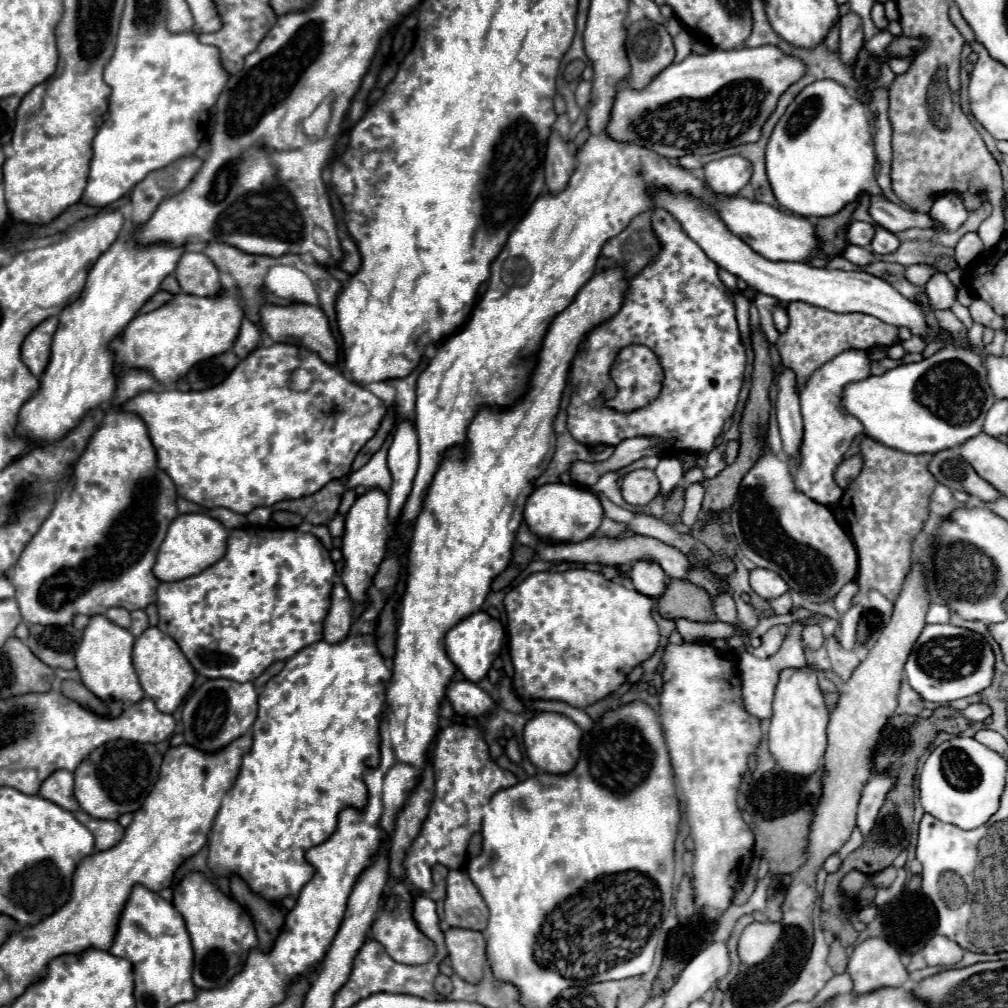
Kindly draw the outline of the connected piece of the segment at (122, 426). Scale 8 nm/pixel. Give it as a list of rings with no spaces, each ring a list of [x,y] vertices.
[[[140,369],[124,373],[112,407],[106,411],[98,431],[88,441],[86,451],[76,461],[66,487],[60,489],[52,513],[24,547],[12,571],[16,603],[24,621],[36,625],[70,625],[78,613],[104,615],[110,607],[134,611],[146,609],[156,601],[156,587],[160,581],[154,577],[152,567],[168,525],[178,515],[176,489],[172,479],[156,465],[156,453],[144,421],[134,413],[122,413],[116,409],[116,405],[122,405],[134,395],[156,389],[160,389],[160,385],[150,373]]]

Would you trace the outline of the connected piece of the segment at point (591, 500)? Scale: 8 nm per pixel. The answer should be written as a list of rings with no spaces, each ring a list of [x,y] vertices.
[[[550,483],[538,487],[528,497],[524,507],[524,521],[530,533],[534,533],[538,539],[554,541],[554,543],[580,543],[592,537],[594,531],[600,527],[602,517],[604,517],[604,509],[592,491],[564,483]]]

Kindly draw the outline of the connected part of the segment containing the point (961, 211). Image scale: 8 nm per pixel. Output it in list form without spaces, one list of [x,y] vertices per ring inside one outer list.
[[[944,193],[934,201],[934,205],[930,209],[930,215],[938,223],[940,229],[954,231],[966,221],[968,209],[964,207],[964,201],[960,201],[960,195]]]

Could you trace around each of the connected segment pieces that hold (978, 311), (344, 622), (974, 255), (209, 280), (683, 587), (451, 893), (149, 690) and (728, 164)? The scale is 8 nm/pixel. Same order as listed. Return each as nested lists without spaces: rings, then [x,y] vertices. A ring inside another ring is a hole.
[[[976,297],[972,301],[970,313],[972,313],[974,323],[980,323],[980,325],[990,327],[990,329],[1002,329],[1004,327],[1004,319],[1000,315],[996,315],[994,309],[986,301],[982,301],[980,297]]]
[[[342,583],[334,585],[332,589],[332,607],[324,621],[324,641],[328,643],[340,643],[348,637],[352,627],[352,601],[348,597],[348,591]]]
[[[966,233],[956,245],[956,261],[960,267],[968,267],[982,255],[982,251],[984,251],[984,245],[978,233]]]
[[[184,251],[176,267],[176,279],[180,289],[190,295],[214,297],[222,293],[220,271],[208,261],[208,257],[204,257],[204,253]]]
[[[672,579],[664,595],[658,601],[658,613],[666,619],[688,619],[688,621],[714,621],[712,597],[688,581]]]
[[[466,871],[448,873],[448,895],[446,895],[446,923],[450,927],[462,927],[472,931],[484,931],[488,923],[488,907],[480,897],[476,885],[470,881]]]
[[[148,627],[140,637],[136,637],[132,663],[134,663],[134,669],[138,673],[144,693],[150,699],[154,699],[156,707],[162,713],[174,713],[176,707],[184,701],[184,697],[192,689],[194,679],[196,679],[192,665],[188,663],[188,659],[184,657],[176,641],[172,641],[172,637],[168,637],[166,633],[160,633],[158,627]]]
[[[724,157],[704,165],[704,181],[708,189],[716,195],[736,195],[752,177],[750,163],[740,157]]]

